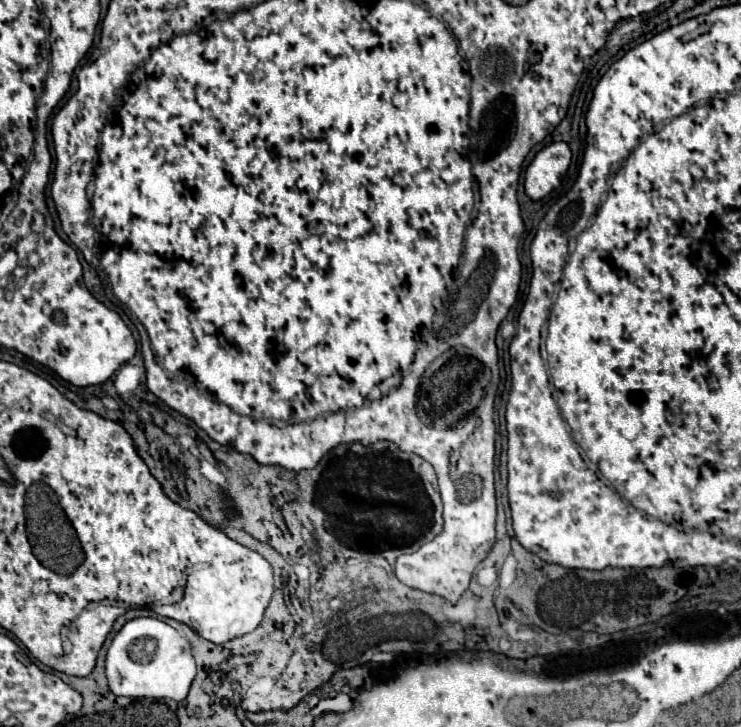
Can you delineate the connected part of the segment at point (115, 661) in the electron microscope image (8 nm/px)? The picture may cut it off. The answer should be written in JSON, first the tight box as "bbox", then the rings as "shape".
{"bbox":[105,618,195,702],"shape":[[[133,618],[115,634],[107,650],[105,674],[109,690],[115,696],[153,700],[171,698],[179,702],[185,700],[195,678],[195,660],[189,642],[175,628],[159,618]]]}

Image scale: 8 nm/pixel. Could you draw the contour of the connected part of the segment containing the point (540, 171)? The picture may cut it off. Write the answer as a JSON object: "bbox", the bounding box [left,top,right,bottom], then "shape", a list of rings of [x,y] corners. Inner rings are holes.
{"bbox":[525,142,571,200],"shape":[[[553,142],[541,148],[525,170],[525,192],[531,200],[545,198],[561,184],[571,162],[571,150],[565,142]]]}

